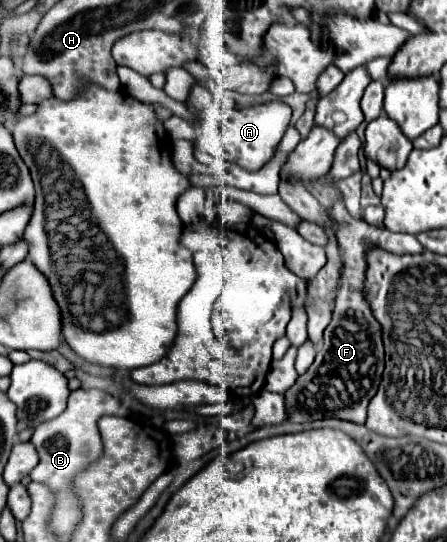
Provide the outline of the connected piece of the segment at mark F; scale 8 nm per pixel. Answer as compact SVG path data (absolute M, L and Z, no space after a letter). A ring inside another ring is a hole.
M338 200L332 208L332 218L336 218L336 242L344 250L342 262L342 286L336 294L336 306L330 324L324 330L324 346L316 352L312 366L298 376L298 380L282 392L286 420L296 424L306 424L324 418L340 418L356 424L364 424L366 406L378 390L384 372L384 342L382 326L374 318L370 304L364 298L364 276L366 276L366 250L378 246L392 254L422 254L424 248L410 234L396 234L384 226L370 226L364 220L354 220L344 202Z

